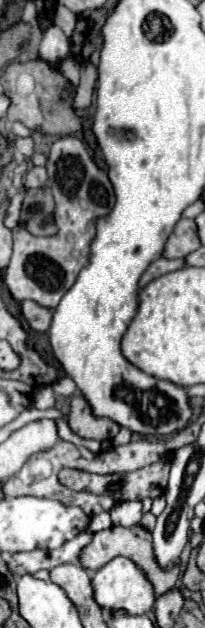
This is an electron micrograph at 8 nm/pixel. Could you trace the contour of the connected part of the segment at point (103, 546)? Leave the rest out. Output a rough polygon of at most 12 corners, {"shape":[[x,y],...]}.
{"shape":[[146,528],[96,532],[80,564],[96,572],[126,556],[146,572],[156,596],[176,586],[180,564],[160,568]]}

